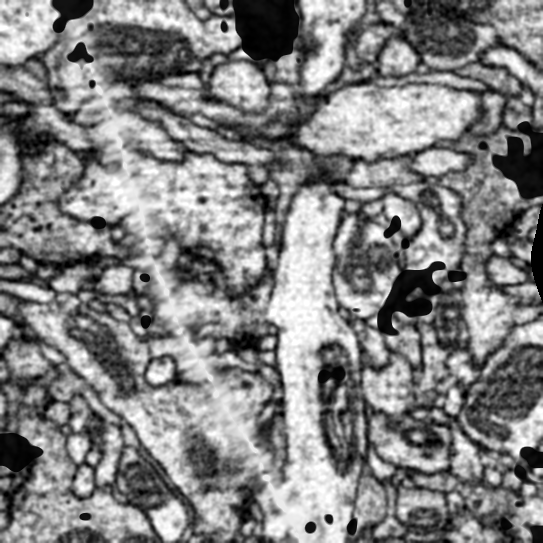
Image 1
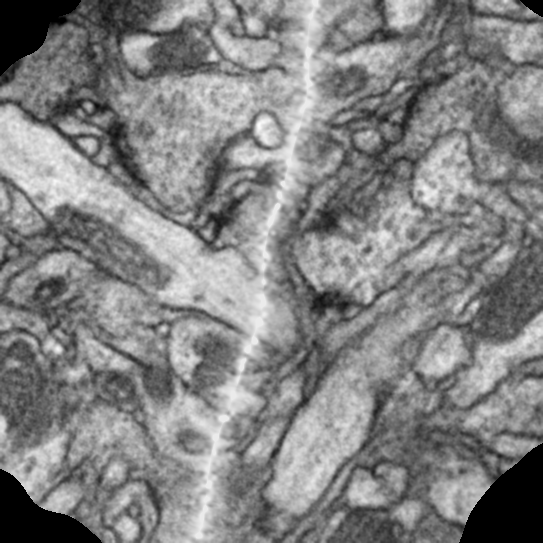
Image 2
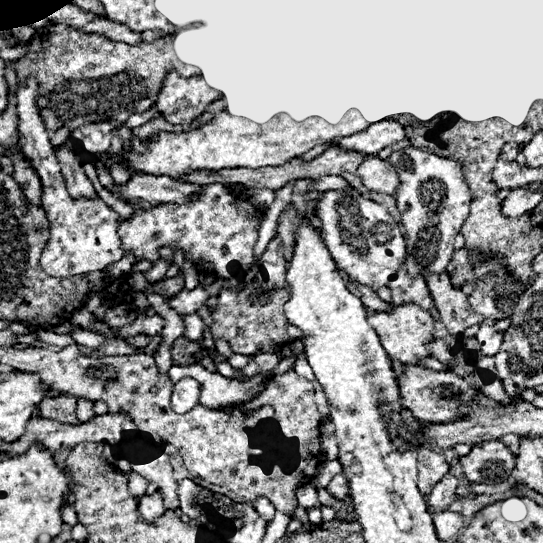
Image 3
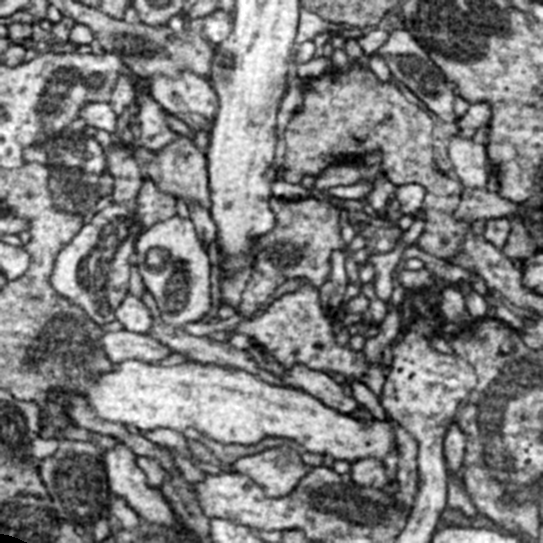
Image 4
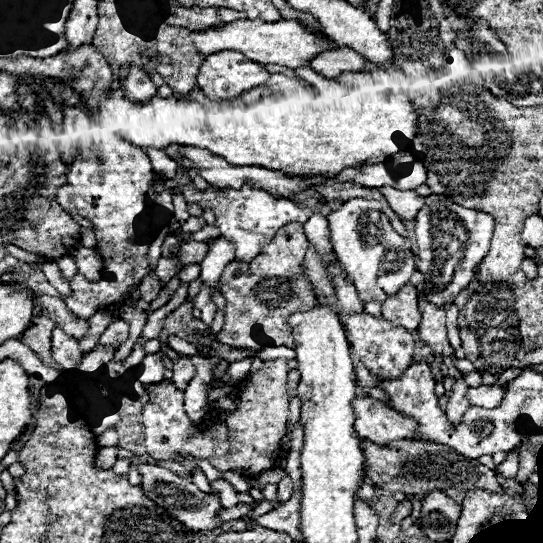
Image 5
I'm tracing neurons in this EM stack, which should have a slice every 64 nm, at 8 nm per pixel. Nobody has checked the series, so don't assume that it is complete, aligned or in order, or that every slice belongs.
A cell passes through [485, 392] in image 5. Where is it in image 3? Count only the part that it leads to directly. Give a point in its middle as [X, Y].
[490, 340]

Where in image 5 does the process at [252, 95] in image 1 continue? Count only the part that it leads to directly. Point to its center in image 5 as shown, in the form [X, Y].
[226, 74]

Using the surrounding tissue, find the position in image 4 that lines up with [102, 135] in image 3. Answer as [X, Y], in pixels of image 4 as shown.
[364, 469]

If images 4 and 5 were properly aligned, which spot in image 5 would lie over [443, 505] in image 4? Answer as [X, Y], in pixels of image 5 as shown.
[57, 72]

